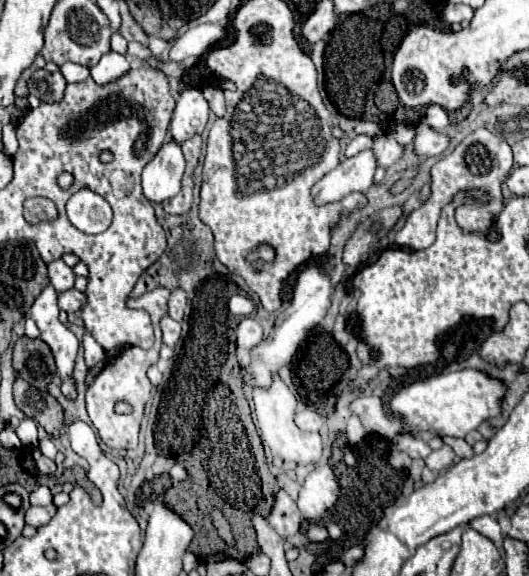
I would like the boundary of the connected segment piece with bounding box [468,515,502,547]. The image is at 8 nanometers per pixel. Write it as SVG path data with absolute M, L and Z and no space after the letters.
M482 515L482 517L478 517L478 519L472 519L470 523L468 523L472 529L476 529L478 533L482 533L484 537L488 537L494 545L502 545L502 533L500 533L500 525L498 525L498 521L494 519L494 517L490 517L490 515Z

